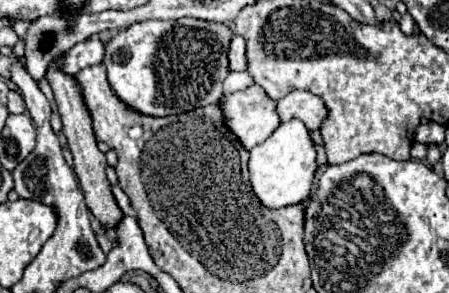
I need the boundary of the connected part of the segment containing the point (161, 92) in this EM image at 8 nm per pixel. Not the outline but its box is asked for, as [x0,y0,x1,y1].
[103,18,235,116]

